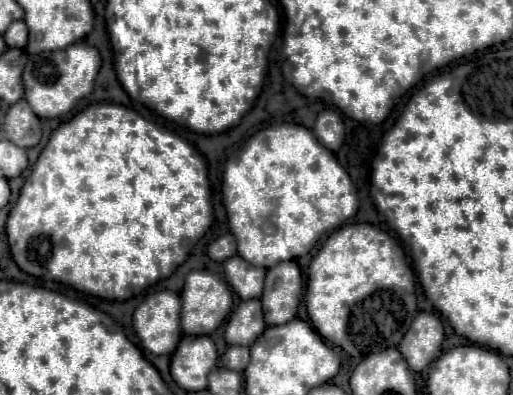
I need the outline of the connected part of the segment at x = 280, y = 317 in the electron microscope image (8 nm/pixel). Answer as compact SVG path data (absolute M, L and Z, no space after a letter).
M294 260L276 264L266 272L262 310L268 326L290 322L298 312L302 294L302 274Z

